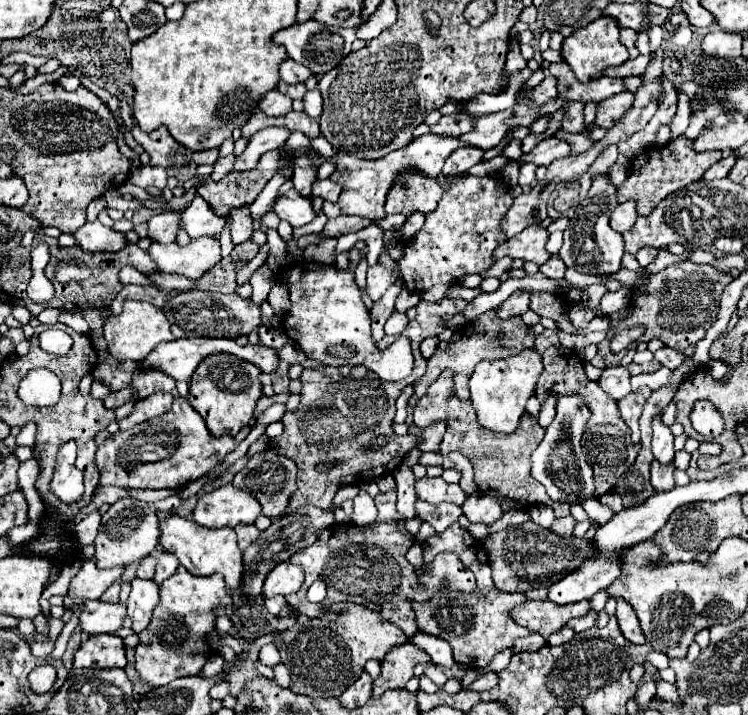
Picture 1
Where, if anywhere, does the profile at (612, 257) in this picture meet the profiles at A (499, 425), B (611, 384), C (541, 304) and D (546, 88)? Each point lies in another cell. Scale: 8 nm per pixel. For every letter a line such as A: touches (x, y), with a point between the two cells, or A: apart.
A: apart
B: apart
C: apart
D: apart

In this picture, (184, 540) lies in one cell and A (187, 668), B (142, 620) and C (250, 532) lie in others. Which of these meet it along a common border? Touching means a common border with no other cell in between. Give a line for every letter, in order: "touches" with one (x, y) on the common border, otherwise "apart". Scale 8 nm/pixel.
A: touches (206, 575)
B: apart
C: touches (237, 540)

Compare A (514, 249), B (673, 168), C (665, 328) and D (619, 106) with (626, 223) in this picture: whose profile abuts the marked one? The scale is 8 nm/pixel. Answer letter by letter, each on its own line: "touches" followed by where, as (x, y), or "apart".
A: apart
B: touches (634, 202)
C: apart
D: apart

